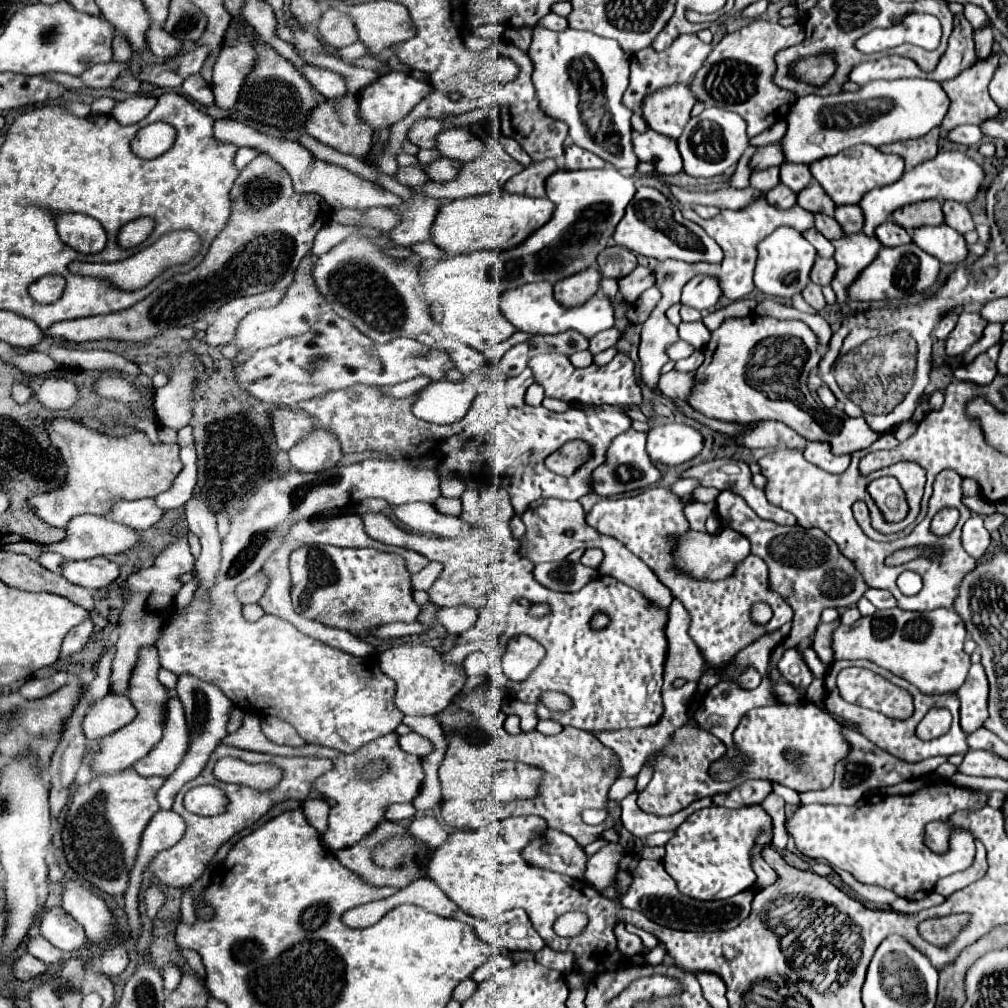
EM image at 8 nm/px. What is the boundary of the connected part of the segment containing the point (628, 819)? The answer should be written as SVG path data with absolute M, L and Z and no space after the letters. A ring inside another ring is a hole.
M632 792L630 796L626 796L621 805L621 820L624 822L624 826L638 838L646 838L648 834L652 832L658 832L658 830L676 830L692 812L700 810L700 808L684 808L680 810L678 814L672 814L672 816L666 816L666 818L658 818L658 816L650 816L646 812L642 812L636 804L636 792Z

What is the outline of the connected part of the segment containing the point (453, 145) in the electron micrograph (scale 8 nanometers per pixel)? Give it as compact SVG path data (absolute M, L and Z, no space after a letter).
M446 128L438 134L438 152L458 162L472 162L484 150L484 142L468 130Z

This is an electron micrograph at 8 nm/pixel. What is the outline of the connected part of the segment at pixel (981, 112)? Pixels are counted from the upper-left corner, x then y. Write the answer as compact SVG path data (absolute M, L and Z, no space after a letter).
M998 52L991 53L990 56L983 60L977 61L972 67L973 72L970 70L964 70L962 74L958 74L956 78L952 80L946 80L946 82L940 82L940 86L944 88L944 92L948 94L950 98L950 108L948 108L948 114L944 116L942 120L942 130L944 132L950 132L952 128L956 126L962 126L962 124L982 124L986 120L992 120L998 116L998 106L994 106L994 100L990 98L988 94L988 84L990 84L990 78L994 76L995 70L999 65L1000 54Z

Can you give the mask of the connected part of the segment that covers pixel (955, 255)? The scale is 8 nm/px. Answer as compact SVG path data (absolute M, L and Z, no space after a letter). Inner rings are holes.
M946 224L916 228L912 238L914 244L938 258L942 264L962 264L970 256L964 236Z

